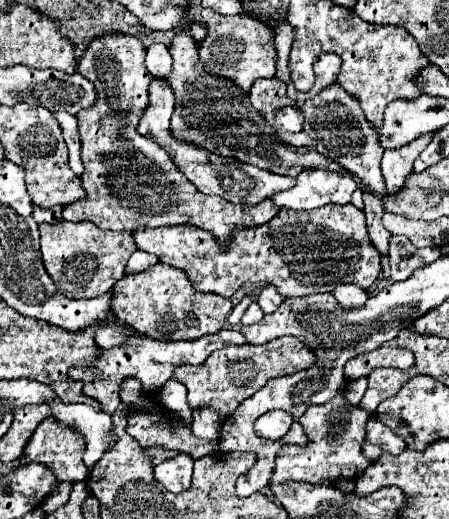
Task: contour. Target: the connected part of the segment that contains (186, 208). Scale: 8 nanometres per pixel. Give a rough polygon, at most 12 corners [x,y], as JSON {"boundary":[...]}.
{"boundary":[[135,37],[79,61],[97,103],[77,113],[87,197],[99,229],[233,227],[277,215],[201,195],[135,131],[153,79]]}

